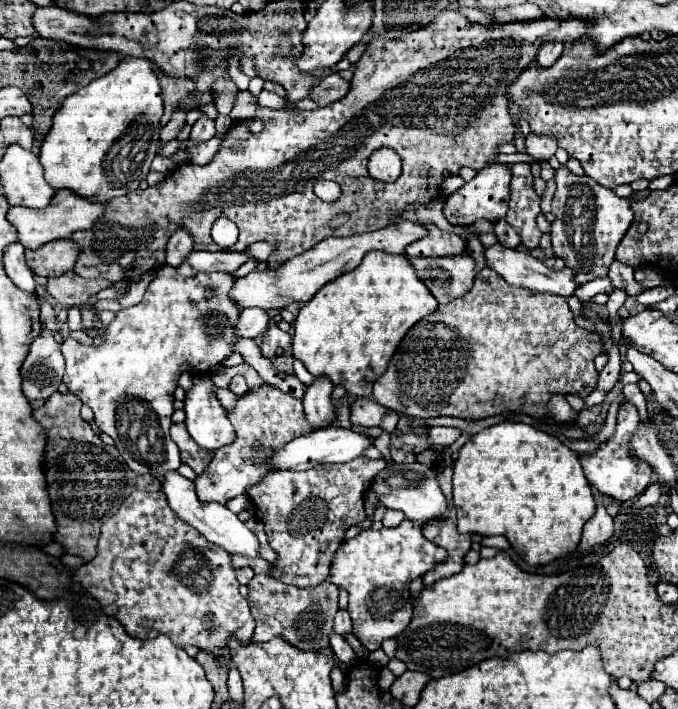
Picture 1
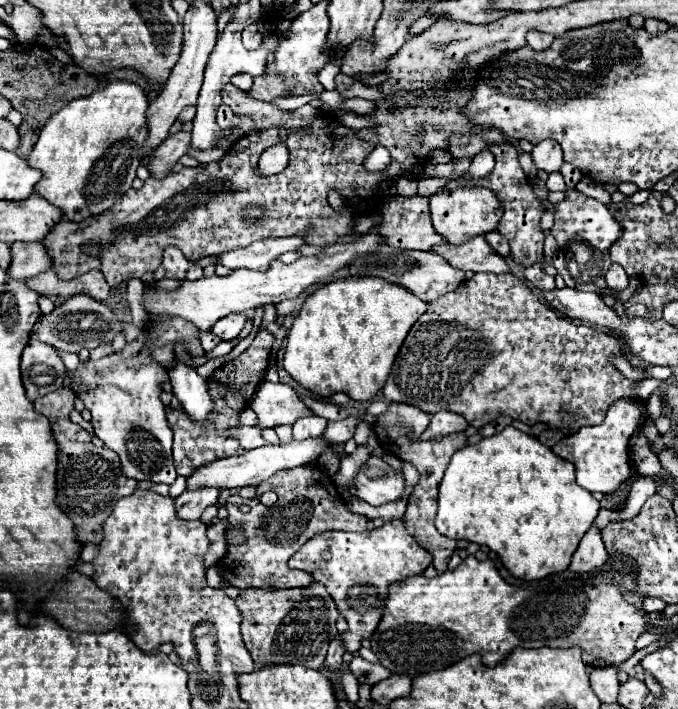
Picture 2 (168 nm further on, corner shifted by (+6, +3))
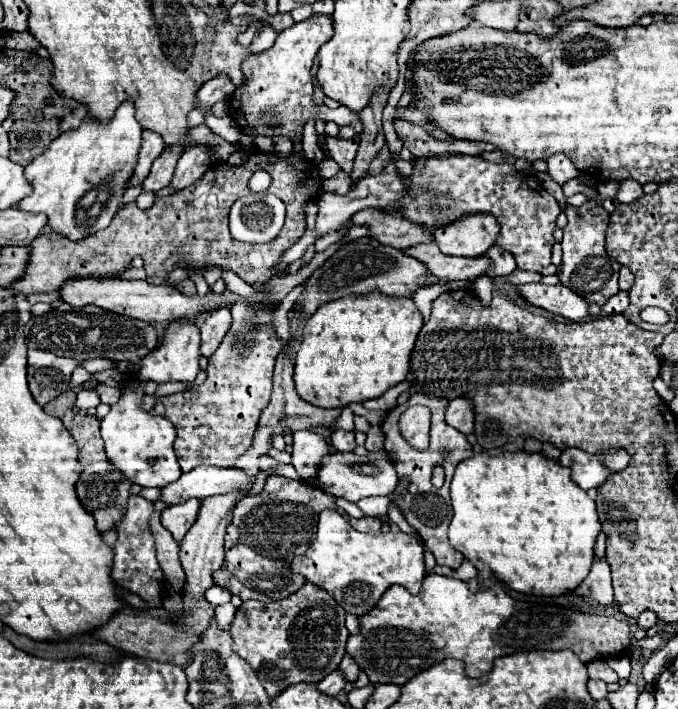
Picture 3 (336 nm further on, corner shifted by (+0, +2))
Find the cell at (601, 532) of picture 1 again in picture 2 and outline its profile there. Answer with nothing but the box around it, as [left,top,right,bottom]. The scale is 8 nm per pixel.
[570,526,608,574]

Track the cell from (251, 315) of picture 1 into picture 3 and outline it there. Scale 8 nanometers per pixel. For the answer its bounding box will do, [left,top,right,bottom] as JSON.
[196,307,232,357]

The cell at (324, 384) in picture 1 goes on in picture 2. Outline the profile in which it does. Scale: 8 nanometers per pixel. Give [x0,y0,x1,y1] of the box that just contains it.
[292,416,326,440]

